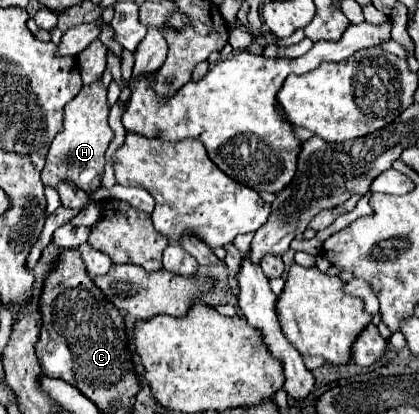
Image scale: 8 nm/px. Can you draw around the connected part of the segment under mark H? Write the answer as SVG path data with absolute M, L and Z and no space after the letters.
M101 84L83 86L83 90L73 98L73 102L65 106L63 130L51 142L51 148L47 152L47 164L41 174L45 186L57 188L57 184L63 180L77 184L77 188L85 192L97 190L101 186L105 168L105 150L113 140L113 130L107 124L109 106L105 92L107 90Z

